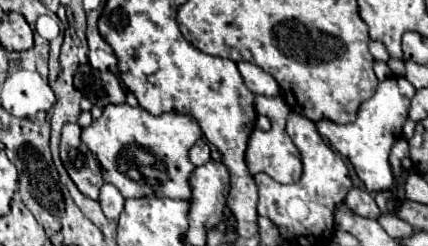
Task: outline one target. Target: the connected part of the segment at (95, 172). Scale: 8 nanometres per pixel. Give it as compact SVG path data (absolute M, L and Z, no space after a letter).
M66 123L62 127L62 141L60 141L60 159L70 175L70 179L76 183L80 193L84 193L90 199L98 199L100 187L104 185L100 163L94 157L94 153L80 141L80 125L78 123Z

